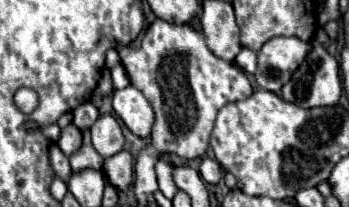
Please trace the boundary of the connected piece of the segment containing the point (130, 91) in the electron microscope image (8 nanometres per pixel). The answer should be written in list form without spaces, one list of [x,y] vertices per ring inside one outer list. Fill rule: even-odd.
[[[129,84],[113,92],[113,110],[135,136],[147,138],[151,134],[155,114],[149,100],[135,86]]]

